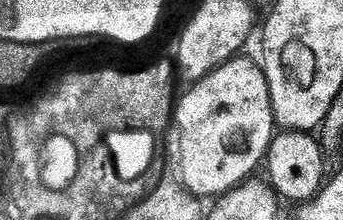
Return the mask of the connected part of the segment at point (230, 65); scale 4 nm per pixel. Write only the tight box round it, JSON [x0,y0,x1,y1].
[174,55,278,199]

